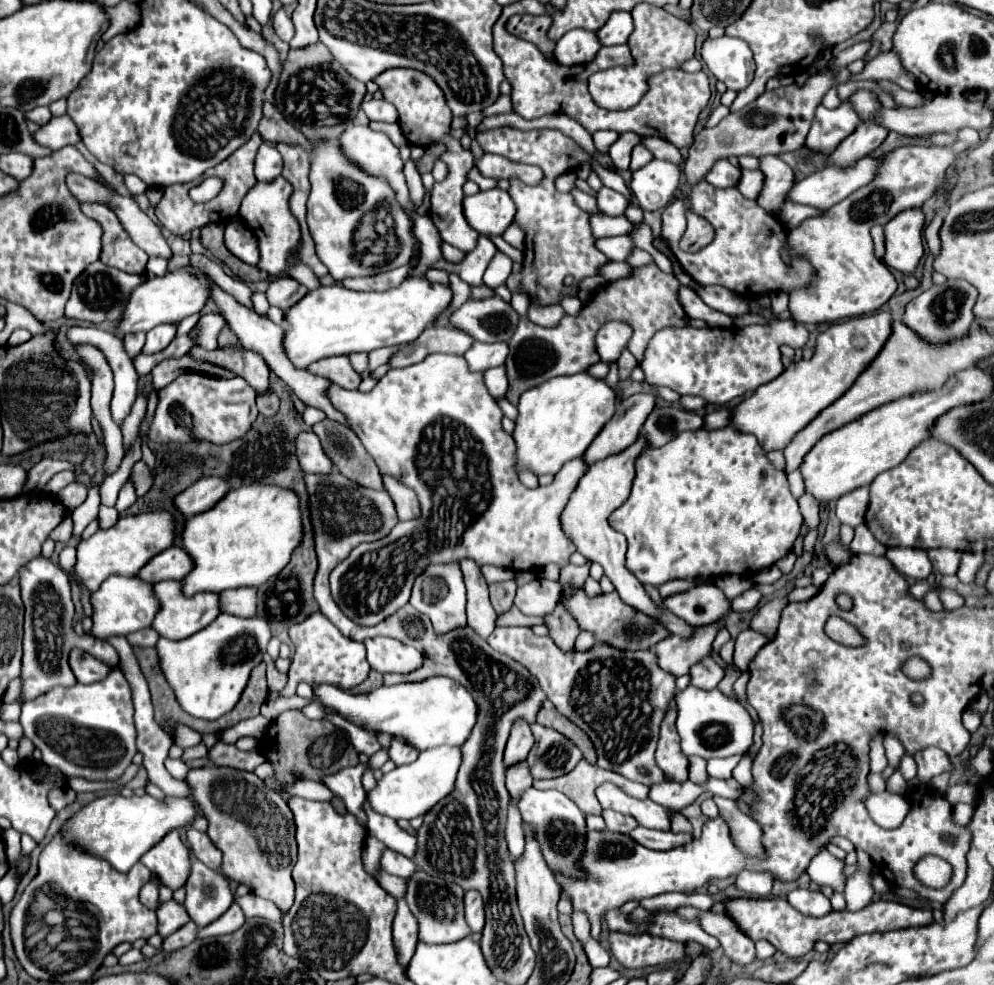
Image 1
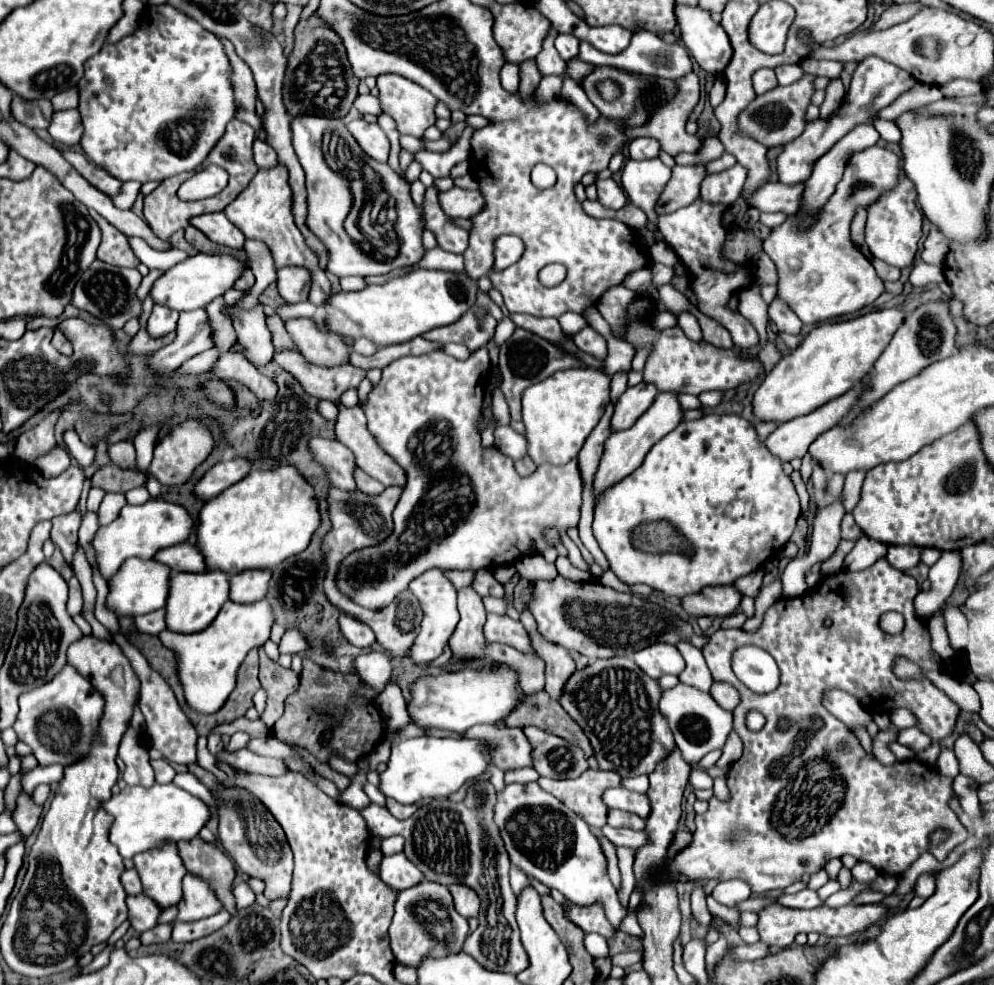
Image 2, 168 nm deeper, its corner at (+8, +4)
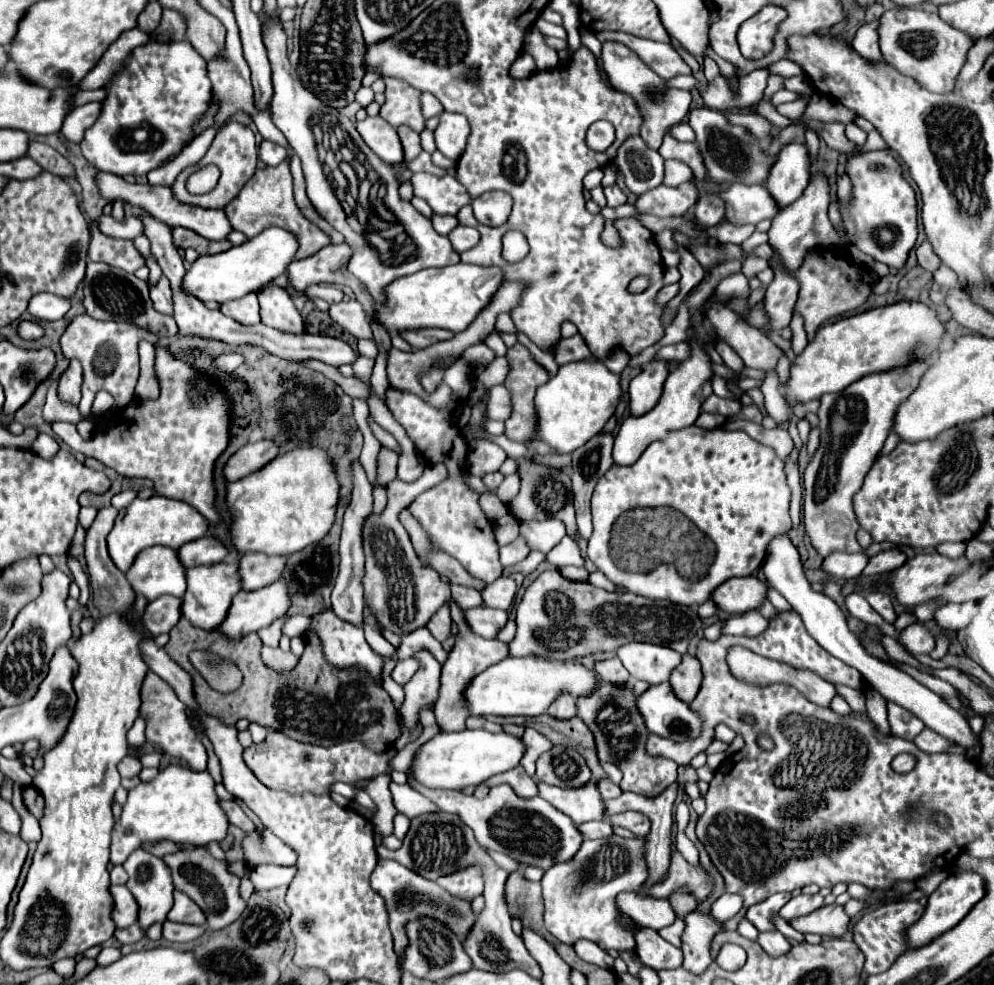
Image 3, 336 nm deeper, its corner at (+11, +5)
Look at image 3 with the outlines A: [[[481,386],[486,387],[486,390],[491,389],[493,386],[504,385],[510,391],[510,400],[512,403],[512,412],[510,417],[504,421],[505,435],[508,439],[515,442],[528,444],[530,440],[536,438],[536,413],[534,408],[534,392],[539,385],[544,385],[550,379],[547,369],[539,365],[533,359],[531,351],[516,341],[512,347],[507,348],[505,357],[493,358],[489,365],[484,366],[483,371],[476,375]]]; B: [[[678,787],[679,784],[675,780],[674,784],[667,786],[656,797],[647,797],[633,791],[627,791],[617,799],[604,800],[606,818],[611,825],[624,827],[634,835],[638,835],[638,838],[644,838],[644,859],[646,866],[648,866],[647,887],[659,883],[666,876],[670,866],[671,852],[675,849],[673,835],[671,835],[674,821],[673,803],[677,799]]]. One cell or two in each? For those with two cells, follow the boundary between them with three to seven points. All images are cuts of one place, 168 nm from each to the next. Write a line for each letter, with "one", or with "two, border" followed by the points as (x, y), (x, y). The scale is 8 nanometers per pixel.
A: two, border (505, 356), (508, 363), (508, 373), (502, 384)
B: two, border (608, 818), (624, 810), (640, 812), (649, 822), (649, 830), (643, 837)

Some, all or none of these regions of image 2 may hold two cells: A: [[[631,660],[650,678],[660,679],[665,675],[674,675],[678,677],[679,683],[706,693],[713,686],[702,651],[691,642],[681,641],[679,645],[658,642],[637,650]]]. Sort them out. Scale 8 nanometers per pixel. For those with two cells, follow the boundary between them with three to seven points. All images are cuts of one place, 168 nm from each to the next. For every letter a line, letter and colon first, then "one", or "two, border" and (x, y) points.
A: two, border (677, 645), (677, 650), (684, 662), (684, 667), (678, 676)

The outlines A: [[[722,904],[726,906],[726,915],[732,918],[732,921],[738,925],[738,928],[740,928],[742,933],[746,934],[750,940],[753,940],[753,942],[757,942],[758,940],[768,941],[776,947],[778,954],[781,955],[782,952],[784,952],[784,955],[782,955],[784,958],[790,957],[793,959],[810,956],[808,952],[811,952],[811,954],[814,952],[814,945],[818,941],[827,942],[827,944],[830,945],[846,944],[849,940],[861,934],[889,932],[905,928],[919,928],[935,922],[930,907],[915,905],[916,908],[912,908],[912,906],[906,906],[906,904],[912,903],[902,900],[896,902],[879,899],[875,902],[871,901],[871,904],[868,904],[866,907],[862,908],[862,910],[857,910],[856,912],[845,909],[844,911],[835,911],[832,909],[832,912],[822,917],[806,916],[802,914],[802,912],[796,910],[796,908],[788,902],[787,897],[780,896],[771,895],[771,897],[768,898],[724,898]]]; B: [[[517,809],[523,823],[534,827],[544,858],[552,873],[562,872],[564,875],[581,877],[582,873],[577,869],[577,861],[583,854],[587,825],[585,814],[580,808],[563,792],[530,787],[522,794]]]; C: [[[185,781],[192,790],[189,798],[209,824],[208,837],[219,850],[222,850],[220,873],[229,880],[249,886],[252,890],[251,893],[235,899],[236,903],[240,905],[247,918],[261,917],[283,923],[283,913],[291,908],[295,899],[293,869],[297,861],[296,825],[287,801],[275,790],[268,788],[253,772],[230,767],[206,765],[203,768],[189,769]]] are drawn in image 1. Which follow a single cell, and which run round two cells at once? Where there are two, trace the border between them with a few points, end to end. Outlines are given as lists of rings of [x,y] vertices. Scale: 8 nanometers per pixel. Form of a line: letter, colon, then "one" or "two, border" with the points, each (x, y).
A: one
B: one
C: two, border (251, 893), (253, 892), (257, 896), (270, 900), (283, 912)

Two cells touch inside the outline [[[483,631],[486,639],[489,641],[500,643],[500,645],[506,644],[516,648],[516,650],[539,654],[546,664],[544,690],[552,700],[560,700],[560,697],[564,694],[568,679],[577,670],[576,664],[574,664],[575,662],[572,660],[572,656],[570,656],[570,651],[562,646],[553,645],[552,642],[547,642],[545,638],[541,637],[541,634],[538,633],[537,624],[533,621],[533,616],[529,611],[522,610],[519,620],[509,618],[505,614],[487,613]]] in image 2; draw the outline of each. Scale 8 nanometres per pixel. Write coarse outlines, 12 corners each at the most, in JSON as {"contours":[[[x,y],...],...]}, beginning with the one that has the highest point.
{"contours":[[[529,611],[519,621],[546,664],[544,690],[559,701],[577,670],[570,651],[545,641]],[[487,613],[489,641],[535,653],[521,622]]]}

